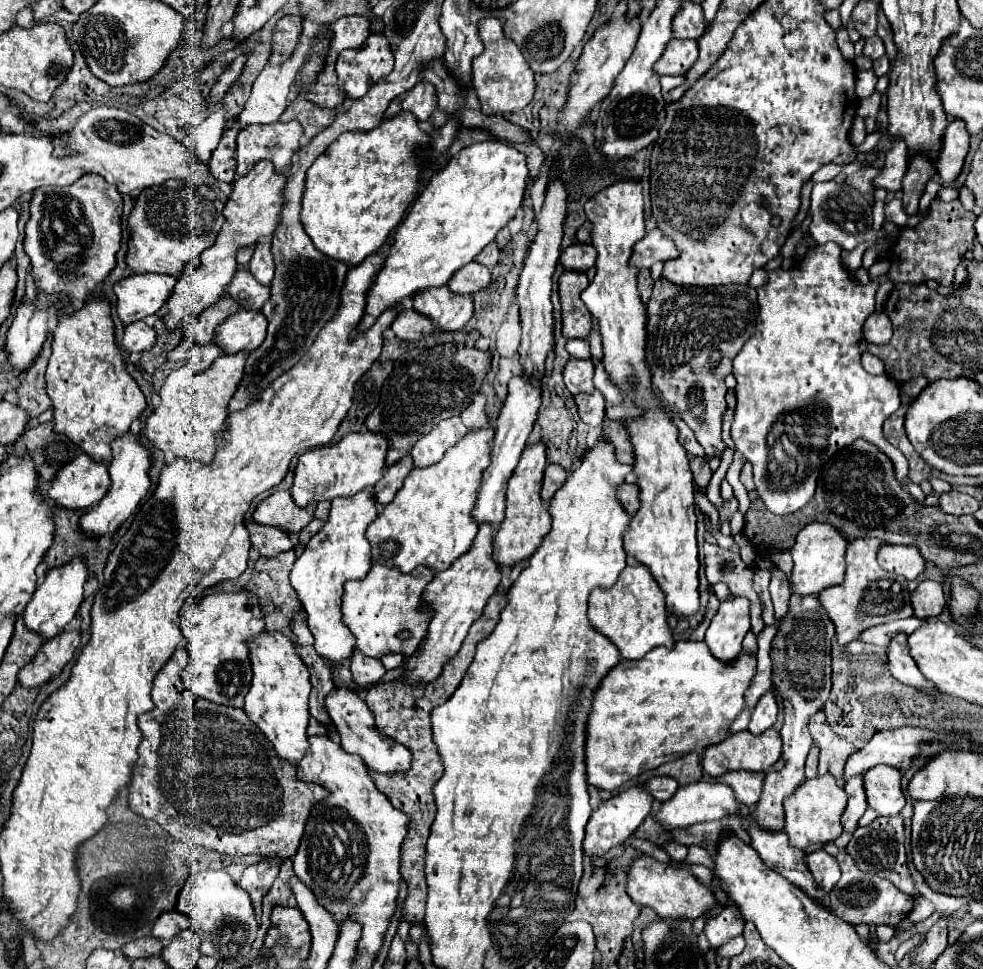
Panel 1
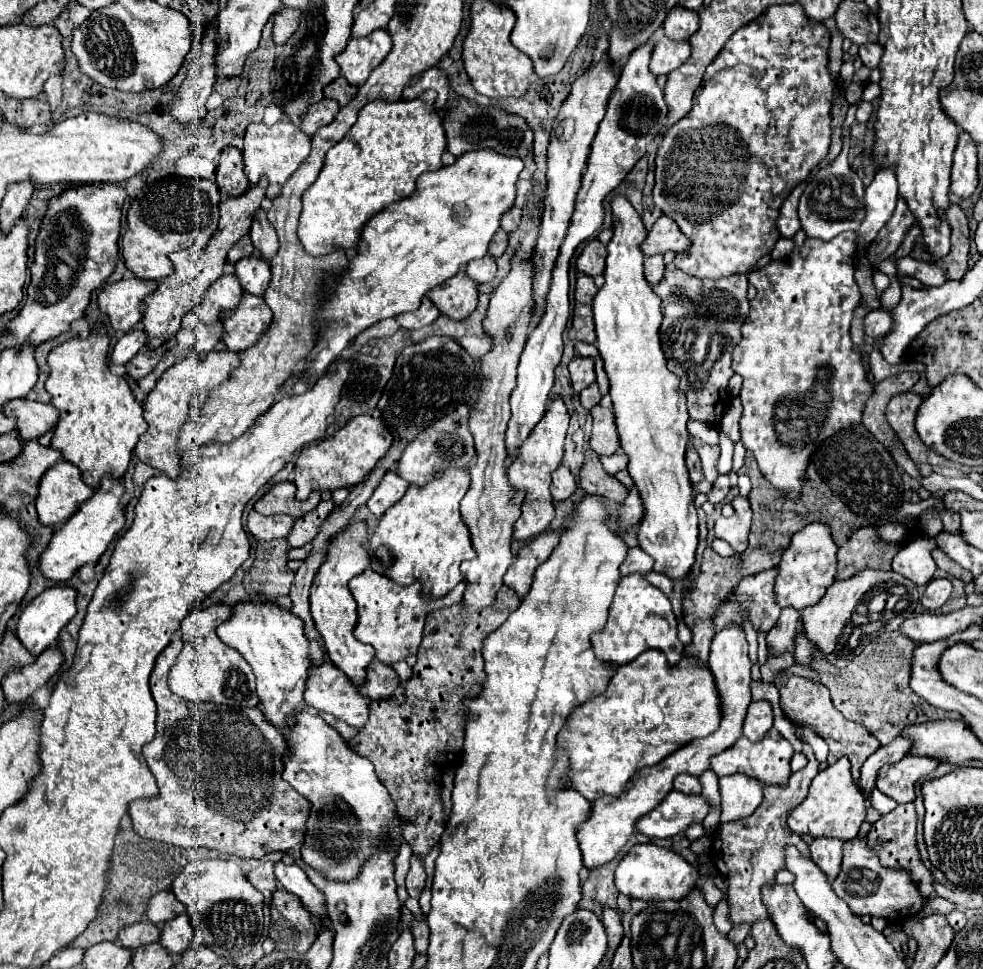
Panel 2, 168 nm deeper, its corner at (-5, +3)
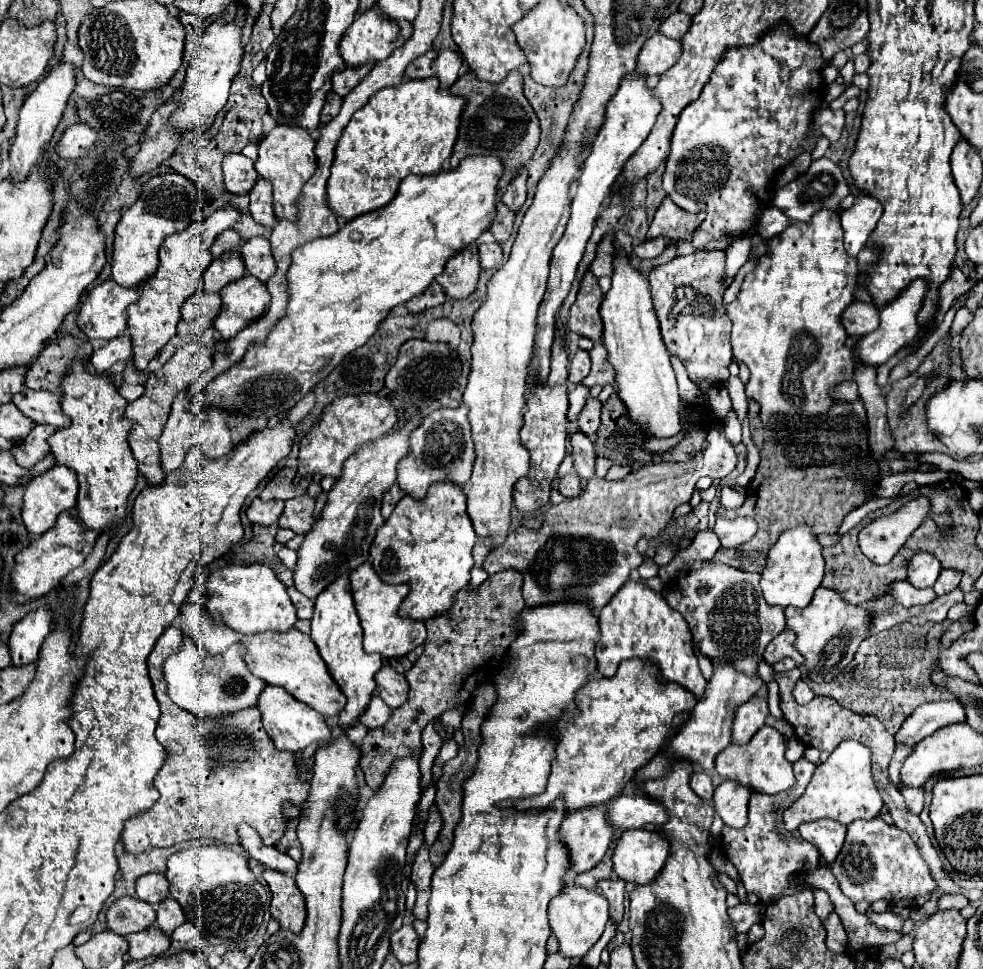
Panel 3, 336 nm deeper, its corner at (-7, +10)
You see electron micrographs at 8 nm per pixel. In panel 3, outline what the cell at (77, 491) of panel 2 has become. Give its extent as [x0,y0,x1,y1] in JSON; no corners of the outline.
[22,464,78,536]

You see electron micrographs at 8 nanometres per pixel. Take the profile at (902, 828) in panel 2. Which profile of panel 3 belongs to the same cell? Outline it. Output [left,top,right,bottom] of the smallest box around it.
[900,786,924,814]

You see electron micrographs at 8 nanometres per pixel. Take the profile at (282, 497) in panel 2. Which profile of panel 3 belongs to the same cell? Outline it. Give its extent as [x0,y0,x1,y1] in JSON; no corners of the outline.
[260,468,310,502]

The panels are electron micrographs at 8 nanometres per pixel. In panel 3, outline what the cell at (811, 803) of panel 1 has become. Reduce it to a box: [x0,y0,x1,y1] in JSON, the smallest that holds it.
[784,740,882,832]

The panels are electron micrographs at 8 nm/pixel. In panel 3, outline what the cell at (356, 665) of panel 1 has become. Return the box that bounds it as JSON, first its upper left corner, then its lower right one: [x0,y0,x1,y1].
[376,664,408,708]

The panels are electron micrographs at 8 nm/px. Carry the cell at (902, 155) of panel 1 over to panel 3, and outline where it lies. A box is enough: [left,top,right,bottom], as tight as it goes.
[840,194,882,256]

